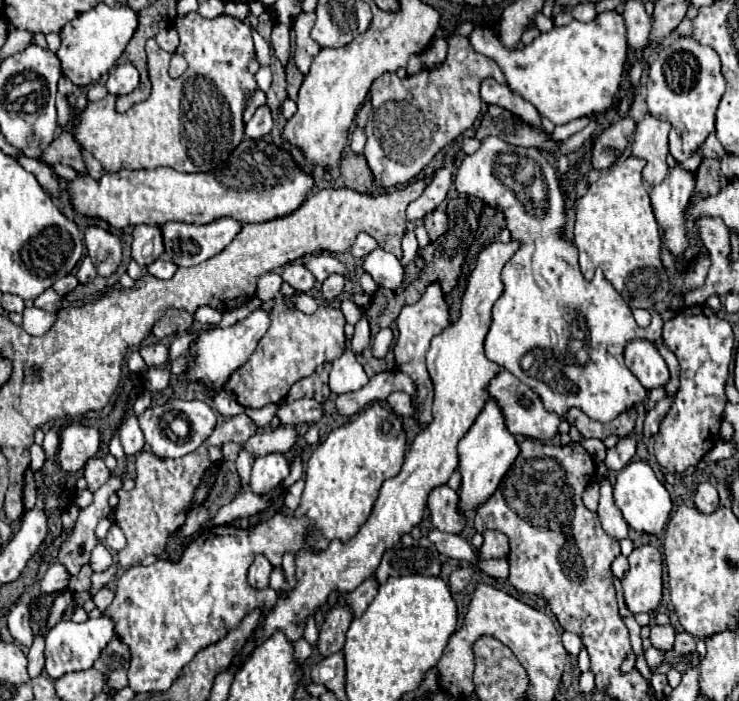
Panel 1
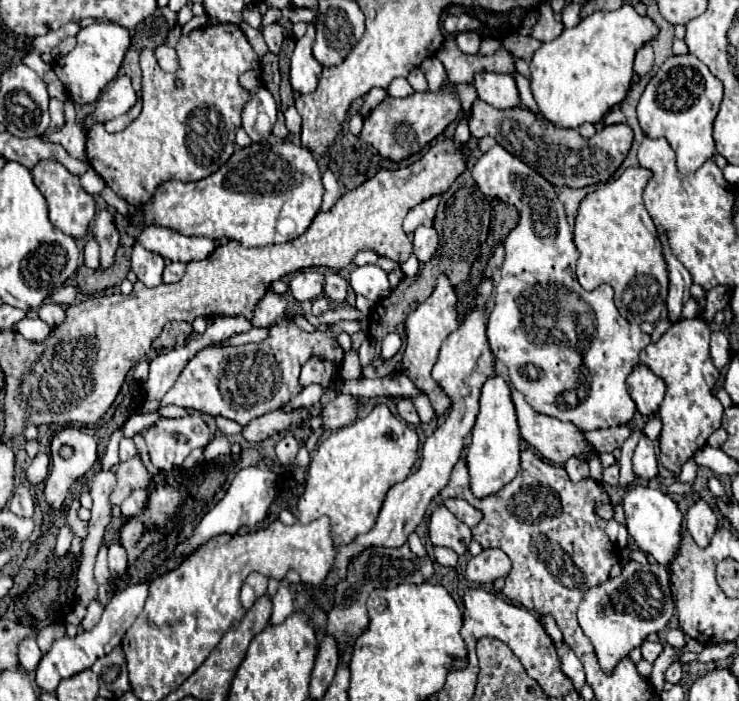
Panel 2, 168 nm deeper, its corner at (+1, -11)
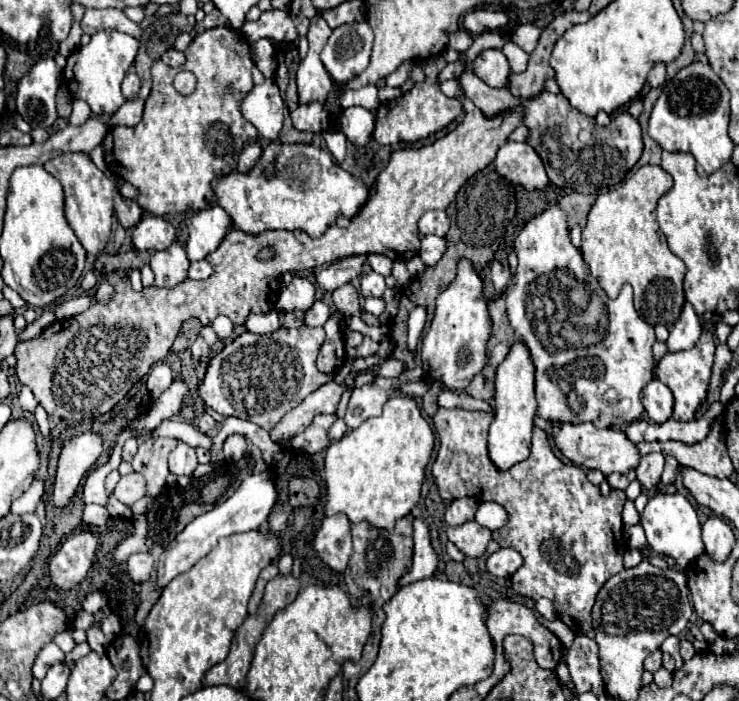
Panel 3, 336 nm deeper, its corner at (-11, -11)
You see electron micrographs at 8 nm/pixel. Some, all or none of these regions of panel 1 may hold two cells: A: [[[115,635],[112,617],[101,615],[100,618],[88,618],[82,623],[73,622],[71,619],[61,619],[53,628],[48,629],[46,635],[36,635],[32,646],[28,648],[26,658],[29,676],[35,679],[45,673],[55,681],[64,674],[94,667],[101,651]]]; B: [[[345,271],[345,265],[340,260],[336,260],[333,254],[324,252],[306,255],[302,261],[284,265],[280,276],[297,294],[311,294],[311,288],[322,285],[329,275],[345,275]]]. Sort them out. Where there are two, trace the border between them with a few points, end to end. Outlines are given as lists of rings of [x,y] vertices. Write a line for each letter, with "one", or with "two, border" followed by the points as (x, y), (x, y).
A: two, border (44, 635), (43, 654), (44, 672)
B: two, border (302, 261), (310, 273), (317, 285)

